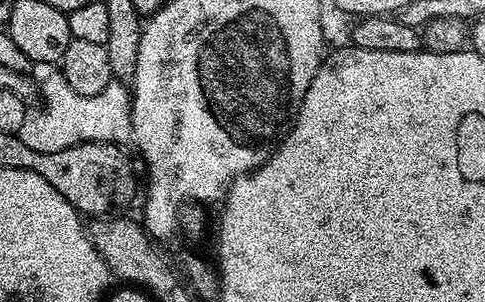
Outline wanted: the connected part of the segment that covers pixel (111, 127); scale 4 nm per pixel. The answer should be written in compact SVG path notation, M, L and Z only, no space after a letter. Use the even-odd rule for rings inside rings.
M54 71L40 85L43 107L31 108L18 130L24 145L37 152L59 152L82 143L112 143L125 146L133 140L131 125L131 92L127 84L111 80L91 97L76 93L60 71Z

